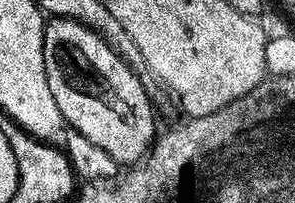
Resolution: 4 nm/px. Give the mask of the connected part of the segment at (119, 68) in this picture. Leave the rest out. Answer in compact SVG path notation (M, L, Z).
M50 18L43 37L43 65L51 97L72 130L95 141L119 165L142 162L154 144L153 107L140 75L87 25L74 19Z

